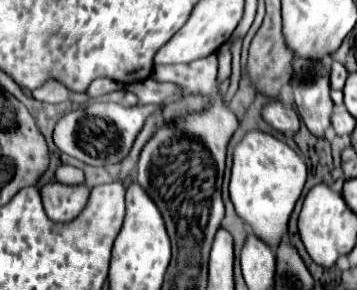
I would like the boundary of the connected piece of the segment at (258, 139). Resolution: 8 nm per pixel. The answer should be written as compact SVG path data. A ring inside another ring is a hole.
M248 131L234 147L232 175L230 175L230 199L236 213L252 227L252 231L276 247L280 237L286 235L288 217L298 201L306 183L304 161L280 139L264 131Z

